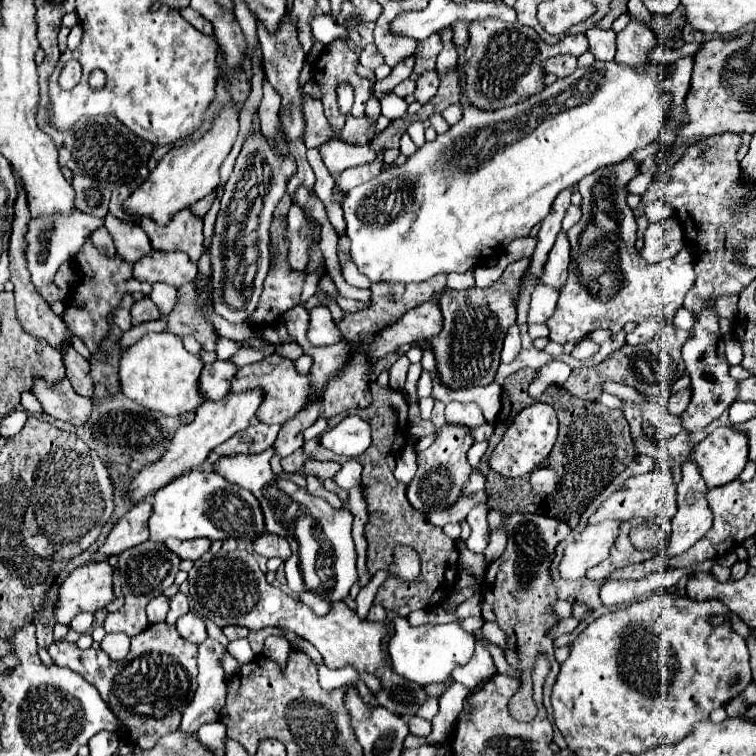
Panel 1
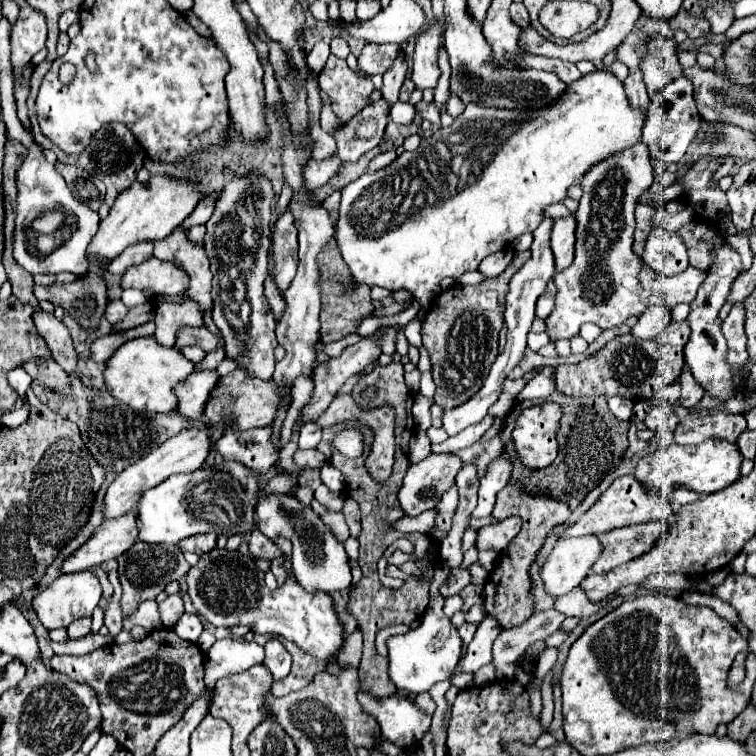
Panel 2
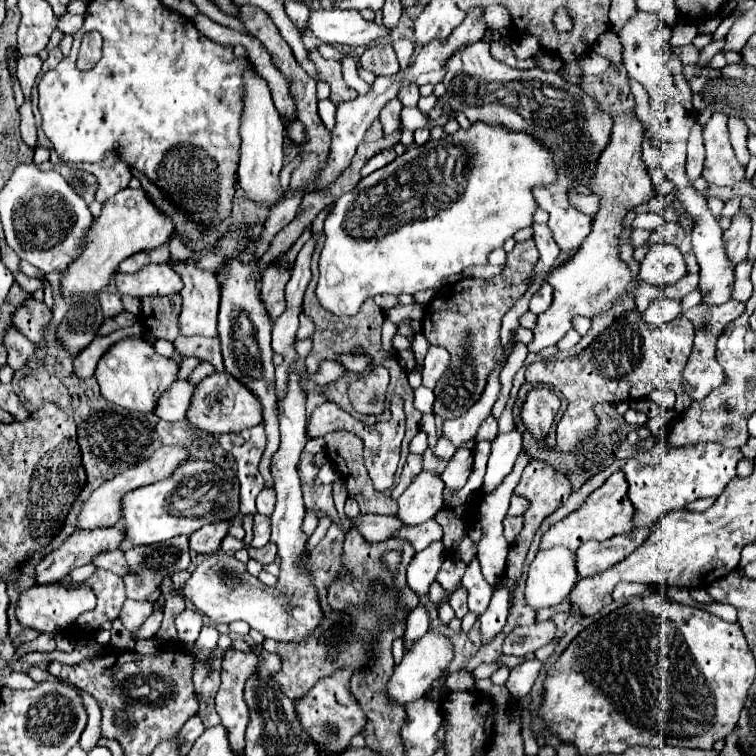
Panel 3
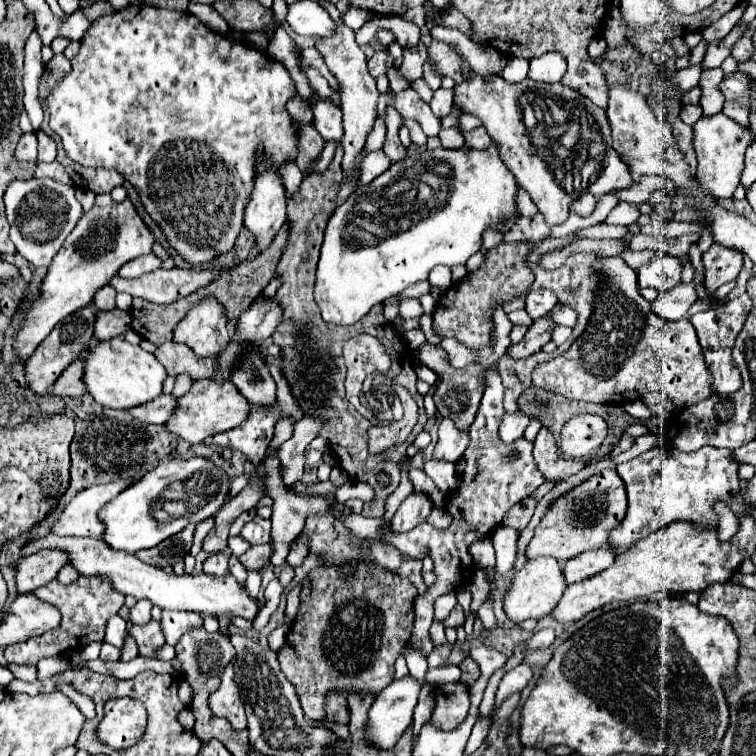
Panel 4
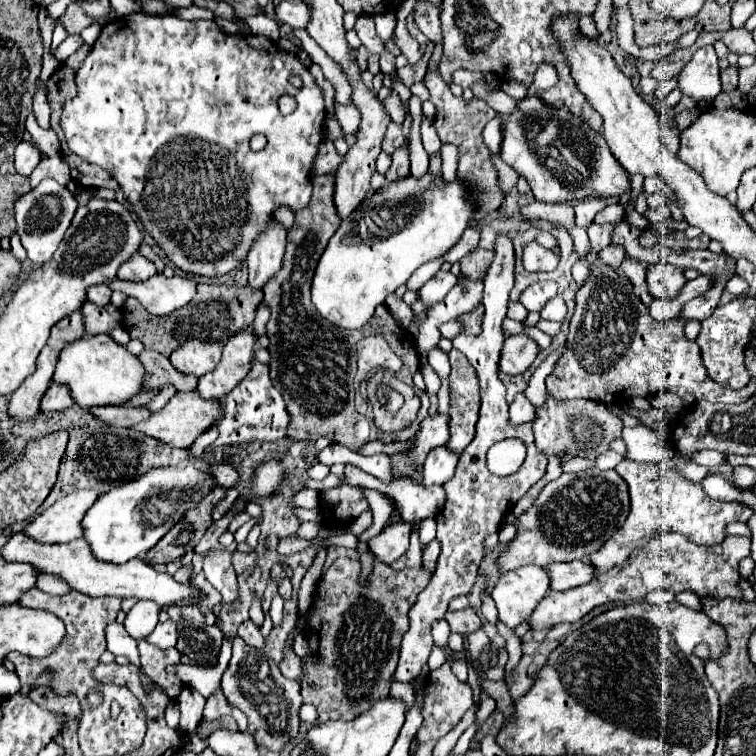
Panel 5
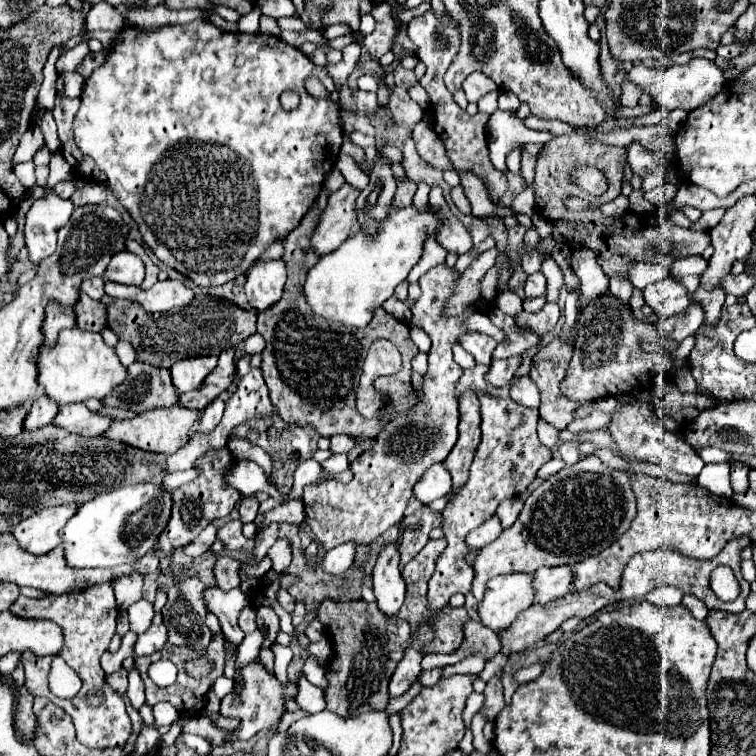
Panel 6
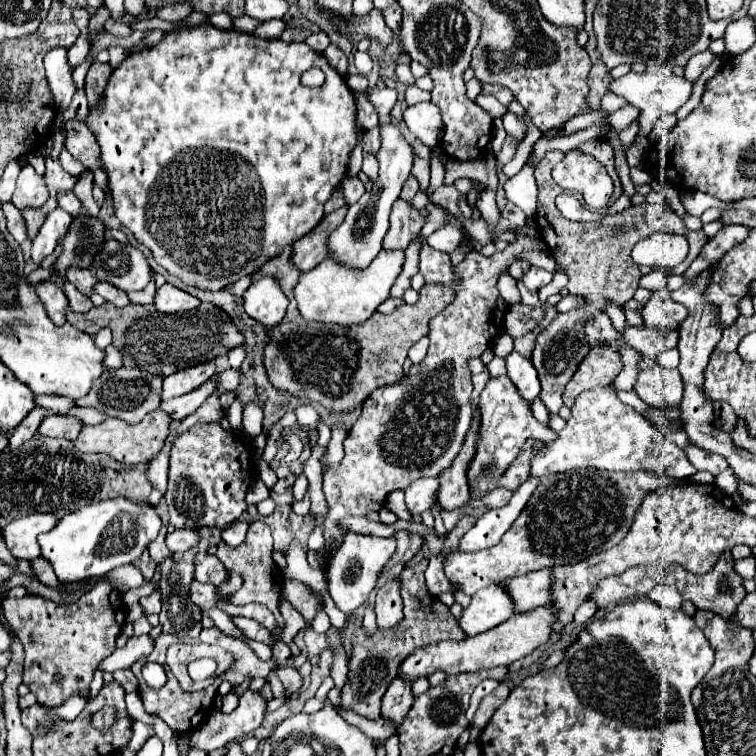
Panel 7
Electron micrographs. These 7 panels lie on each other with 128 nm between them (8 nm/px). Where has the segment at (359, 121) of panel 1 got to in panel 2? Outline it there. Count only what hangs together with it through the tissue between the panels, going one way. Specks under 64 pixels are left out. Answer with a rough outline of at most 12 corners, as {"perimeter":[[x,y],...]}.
{"perimeter":[[378,100],[336,132],[344,162],[376,148],[388,124]]}

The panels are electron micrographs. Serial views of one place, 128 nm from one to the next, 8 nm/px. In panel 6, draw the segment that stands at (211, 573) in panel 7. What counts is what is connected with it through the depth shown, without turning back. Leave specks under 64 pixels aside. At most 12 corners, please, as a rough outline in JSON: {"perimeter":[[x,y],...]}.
{"perimeter":[[218,556],[214,580],[222,590],[240,586],[238,560]]}

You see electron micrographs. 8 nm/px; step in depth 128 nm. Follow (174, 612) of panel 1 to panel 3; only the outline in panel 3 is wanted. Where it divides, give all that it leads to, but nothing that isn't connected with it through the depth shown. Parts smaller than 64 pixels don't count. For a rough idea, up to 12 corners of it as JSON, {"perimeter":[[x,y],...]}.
{"perimeter":[[162,612],[152,616],[136,630],[138,638],[152,638],[160,628]]}

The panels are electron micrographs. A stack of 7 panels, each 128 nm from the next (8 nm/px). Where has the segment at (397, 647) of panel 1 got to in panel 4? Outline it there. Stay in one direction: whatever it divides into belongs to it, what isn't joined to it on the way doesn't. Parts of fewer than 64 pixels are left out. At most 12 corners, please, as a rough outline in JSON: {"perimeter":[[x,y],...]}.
{"perimeter":[[412,676],[394,680],[368,710],[364,742],[394,748],[418,702]]}

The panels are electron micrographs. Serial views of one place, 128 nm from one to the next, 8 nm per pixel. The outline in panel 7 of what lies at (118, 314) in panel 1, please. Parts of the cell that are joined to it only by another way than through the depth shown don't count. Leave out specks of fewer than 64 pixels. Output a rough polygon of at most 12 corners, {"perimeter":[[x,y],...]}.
{"perimeter":[[68,268],[66,278],[86,296],[96,276],[88,268]]}

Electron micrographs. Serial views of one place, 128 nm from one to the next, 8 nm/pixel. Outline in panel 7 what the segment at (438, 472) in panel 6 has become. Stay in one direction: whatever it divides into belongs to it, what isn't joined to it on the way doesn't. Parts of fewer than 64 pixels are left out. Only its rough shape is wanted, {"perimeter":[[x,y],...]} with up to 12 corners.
{"perimeter":[[416,480],[404,490],[412,516],[432,508],[438,480]]}

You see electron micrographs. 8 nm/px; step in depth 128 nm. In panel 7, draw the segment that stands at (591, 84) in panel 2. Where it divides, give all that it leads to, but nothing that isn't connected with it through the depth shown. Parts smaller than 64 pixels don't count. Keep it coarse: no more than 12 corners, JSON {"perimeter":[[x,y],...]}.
{"perimeter":[[404,252],[364,272],[320,262],[294,298],[308,322],[352,326],[390,296]]}

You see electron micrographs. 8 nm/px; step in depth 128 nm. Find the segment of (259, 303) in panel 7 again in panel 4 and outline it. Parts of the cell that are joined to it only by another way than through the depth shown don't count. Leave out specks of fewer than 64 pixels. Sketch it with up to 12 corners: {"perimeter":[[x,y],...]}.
{"perimeter":[[258,158],[244,224],[262,252],[286,222],[280,176]]}

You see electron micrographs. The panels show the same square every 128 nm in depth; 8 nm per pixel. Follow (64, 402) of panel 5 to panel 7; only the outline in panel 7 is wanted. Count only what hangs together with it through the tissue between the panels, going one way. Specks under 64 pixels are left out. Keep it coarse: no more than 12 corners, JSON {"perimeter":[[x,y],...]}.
{"perimeter":[[34,408],[12,432],[8,450],[20,448],[36,434],[40,420],[48,412]]}

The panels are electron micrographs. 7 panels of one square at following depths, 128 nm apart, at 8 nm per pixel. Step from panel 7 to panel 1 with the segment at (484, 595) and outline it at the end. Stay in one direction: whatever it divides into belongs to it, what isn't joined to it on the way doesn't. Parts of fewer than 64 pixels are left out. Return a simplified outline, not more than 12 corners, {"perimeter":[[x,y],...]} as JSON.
{"perimeter":[[616,522],[586,526],[558,564],[564,580],[580,580],[608,558]]}

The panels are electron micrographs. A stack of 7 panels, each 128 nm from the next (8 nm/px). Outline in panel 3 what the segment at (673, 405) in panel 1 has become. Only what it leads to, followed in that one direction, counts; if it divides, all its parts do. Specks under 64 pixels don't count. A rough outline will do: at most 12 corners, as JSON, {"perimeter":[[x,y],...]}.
{"perimeter":[[698,304],[684,312],[696,328],[684,372],[692,400],[726,382],[716,340],[746,304]]}

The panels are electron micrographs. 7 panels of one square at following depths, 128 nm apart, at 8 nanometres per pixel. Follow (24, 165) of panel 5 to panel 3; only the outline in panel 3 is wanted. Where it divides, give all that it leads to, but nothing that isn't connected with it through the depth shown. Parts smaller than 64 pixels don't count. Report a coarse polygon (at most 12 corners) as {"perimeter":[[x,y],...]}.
{"perimeter":[[30,102],[20,108],[22,140],[36,148],[36,126]]}

